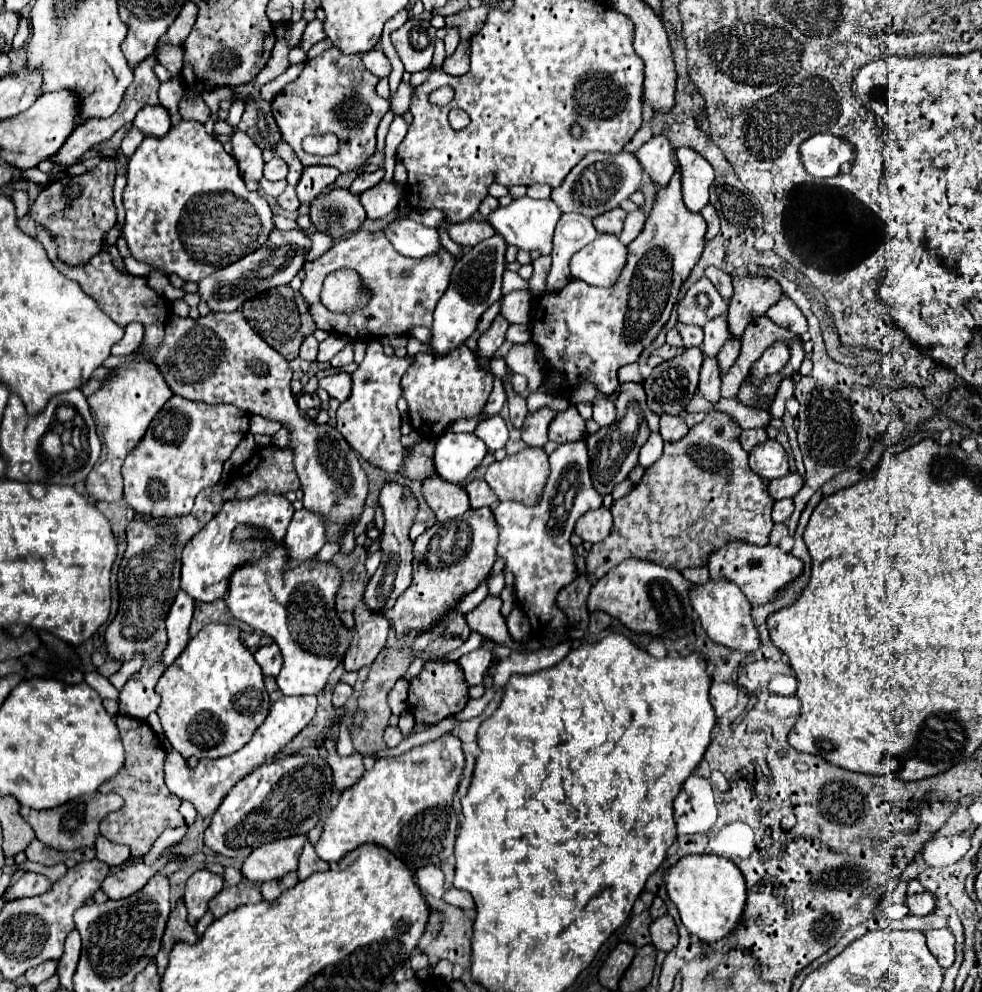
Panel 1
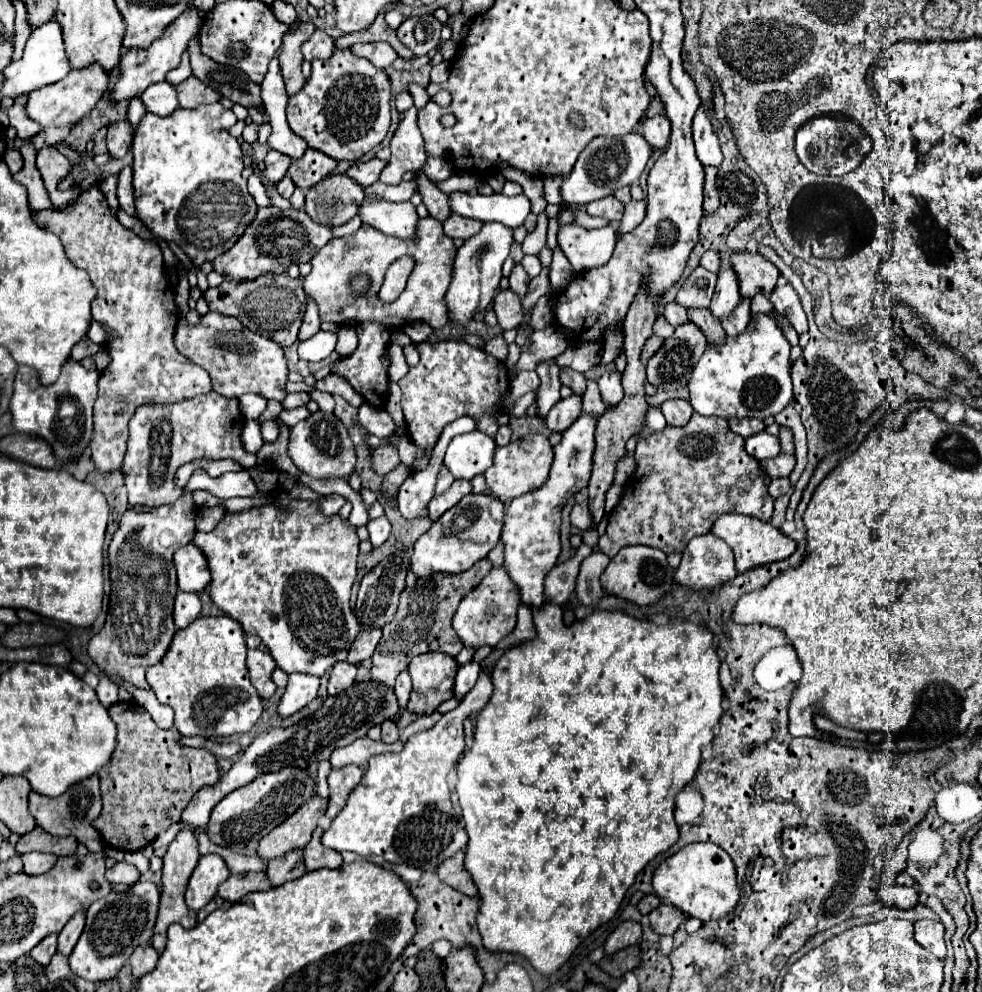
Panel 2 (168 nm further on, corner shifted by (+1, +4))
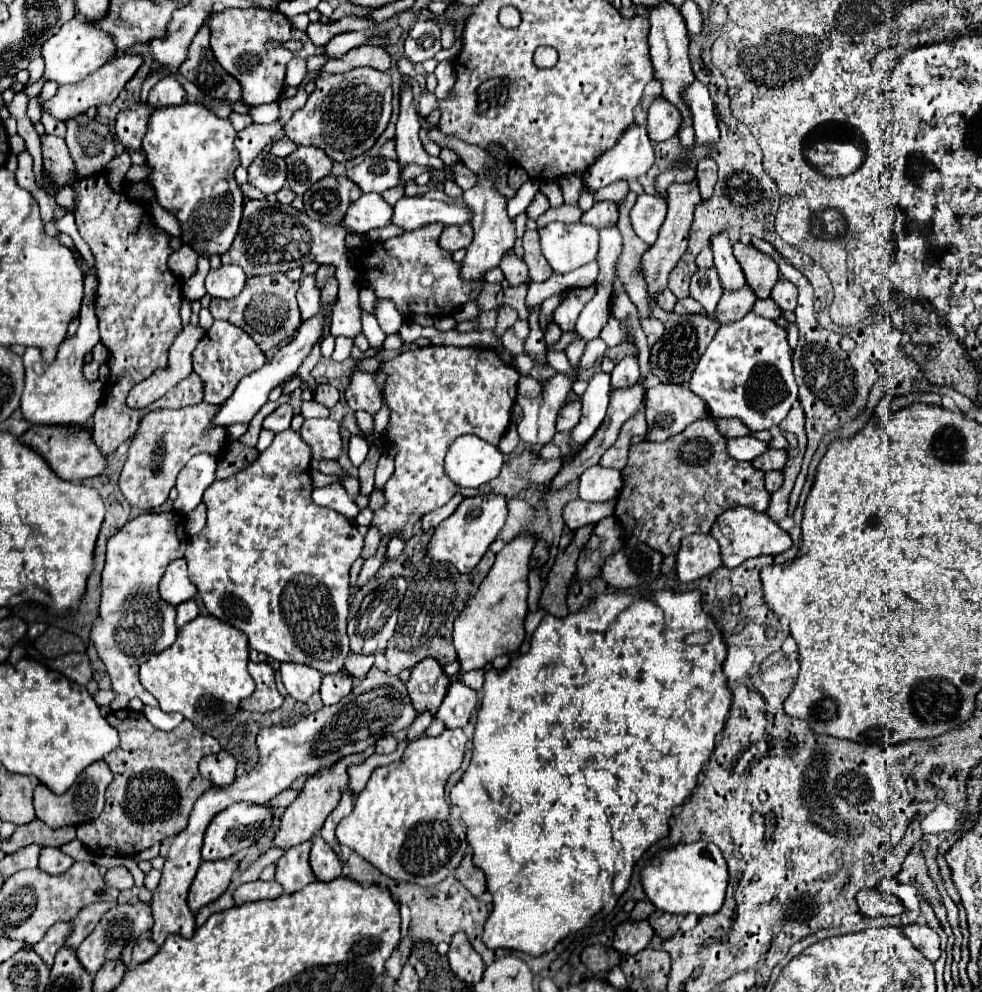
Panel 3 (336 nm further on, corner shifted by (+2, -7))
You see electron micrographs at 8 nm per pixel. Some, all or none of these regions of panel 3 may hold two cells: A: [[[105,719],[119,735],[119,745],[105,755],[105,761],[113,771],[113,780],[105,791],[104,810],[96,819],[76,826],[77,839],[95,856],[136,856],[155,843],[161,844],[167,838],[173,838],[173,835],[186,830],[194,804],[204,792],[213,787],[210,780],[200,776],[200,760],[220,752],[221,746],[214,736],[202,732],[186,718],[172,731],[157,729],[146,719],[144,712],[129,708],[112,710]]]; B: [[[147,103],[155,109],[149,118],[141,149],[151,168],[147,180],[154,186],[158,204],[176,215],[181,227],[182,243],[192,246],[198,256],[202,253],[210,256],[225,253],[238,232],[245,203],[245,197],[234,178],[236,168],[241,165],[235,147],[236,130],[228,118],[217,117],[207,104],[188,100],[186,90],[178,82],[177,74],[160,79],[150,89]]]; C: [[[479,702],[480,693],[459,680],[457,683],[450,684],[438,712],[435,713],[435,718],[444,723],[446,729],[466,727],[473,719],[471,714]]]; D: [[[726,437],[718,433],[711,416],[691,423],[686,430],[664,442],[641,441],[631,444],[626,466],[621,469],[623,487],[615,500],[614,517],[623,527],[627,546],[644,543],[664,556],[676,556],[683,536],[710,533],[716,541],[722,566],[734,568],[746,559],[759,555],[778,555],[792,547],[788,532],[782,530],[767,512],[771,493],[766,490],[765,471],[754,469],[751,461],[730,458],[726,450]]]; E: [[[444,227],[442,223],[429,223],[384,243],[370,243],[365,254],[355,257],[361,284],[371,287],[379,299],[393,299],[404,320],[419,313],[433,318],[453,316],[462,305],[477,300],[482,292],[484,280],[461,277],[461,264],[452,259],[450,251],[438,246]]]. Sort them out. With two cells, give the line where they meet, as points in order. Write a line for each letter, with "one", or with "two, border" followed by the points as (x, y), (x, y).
A: one
B: two, border (187, 100), (181, 104), (169, 104), (155, 108)
C: one
D: two, border (766, 512), (746, 505), (728, 507), (714, 520), (709, 532)
E: one

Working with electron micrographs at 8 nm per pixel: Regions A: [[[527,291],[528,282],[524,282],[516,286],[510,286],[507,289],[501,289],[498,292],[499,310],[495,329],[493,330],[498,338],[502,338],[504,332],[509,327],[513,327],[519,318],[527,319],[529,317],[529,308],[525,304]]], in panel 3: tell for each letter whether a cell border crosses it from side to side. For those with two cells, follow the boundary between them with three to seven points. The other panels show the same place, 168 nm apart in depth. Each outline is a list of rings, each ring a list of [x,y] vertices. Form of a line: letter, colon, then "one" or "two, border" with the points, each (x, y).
A: two, border (499, 306), (509, 304), (519, 317)

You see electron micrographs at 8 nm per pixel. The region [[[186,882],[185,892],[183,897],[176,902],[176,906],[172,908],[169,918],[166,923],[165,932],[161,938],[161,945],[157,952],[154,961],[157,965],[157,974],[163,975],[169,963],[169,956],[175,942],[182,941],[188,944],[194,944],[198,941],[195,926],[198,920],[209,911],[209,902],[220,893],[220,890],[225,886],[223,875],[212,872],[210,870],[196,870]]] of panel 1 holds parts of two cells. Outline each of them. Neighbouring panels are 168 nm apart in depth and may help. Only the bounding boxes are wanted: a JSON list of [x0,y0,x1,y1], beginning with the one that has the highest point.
[[183,870,225,927],[153,897,198,975]]

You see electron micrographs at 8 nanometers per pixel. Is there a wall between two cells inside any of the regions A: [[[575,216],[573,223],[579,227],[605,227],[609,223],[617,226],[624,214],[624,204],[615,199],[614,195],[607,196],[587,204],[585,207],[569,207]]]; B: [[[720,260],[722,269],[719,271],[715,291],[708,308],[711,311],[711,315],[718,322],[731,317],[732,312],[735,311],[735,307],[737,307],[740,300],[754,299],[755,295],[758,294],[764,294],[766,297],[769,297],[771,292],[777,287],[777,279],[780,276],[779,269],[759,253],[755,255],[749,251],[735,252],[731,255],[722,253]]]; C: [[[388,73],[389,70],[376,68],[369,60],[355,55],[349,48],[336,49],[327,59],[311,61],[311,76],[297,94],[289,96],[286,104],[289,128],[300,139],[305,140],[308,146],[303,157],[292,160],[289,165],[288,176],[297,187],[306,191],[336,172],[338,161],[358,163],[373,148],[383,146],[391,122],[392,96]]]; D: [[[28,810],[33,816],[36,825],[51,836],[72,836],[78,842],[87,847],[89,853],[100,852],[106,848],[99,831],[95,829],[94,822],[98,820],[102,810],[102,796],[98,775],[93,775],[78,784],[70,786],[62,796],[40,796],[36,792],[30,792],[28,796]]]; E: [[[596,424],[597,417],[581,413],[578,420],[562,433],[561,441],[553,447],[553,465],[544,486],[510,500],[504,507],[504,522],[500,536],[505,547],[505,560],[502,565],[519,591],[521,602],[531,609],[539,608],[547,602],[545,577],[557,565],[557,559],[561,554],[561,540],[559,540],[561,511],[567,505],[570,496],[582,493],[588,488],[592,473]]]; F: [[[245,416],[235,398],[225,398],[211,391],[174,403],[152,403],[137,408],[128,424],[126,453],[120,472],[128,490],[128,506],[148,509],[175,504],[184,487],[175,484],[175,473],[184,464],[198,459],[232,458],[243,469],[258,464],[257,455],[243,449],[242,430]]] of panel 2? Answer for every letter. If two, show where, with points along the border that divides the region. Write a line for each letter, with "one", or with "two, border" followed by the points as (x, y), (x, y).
A: two, border (585, 207), (585, 210), (591, 215), (603, 217), (609, 222)
B: two, border (728, 255), (727, 260), (735, 274), (738, 292), (742, 298)
C: two, border (308, 148), (313, 147), (337, 161)
D: one
E: one
F: one

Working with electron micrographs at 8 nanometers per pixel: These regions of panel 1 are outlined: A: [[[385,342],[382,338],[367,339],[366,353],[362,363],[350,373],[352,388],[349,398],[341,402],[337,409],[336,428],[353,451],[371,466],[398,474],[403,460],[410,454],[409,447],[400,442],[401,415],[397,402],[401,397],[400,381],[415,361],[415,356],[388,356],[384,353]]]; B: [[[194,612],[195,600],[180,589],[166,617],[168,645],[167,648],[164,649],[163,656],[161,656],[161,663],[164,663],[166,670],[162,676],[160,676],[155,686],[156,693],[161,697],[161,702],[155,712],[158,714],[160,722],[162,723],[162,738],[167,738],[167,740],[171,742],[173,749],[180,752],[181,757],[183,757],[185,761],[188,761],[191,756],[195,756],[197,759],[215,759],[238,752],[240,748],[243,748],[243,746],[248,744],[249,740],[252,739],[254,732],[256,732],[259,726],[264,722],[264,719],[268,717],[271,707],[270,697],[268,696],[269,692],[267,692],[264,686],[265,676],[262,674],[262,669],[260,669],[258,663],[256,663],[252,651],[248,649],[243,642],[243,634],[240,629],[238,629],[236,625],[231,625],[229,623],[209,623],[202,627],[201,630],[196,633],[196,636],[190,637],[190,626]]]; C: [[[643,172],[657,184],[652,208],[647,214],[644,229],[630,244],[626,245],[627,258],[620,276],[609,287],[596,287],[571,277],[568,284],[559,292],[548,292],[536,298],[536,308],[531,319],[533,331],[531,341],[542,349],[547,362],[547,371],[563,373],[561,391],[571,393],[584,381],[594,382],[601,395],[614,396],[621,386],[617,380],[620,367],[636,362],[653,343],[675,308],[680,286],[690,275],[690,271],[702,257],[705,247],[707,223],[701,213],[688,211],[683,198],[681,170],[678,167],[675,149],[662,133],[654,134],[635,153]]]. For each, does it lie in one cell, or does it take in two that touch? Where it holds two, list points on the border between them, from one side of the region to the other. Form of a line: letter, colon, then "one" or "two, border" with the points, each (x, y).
A: one
B: two, border (190, 637), (183, 649), (167, 667)
C: two, border (677, 166), (666, 184), (657, 185)

